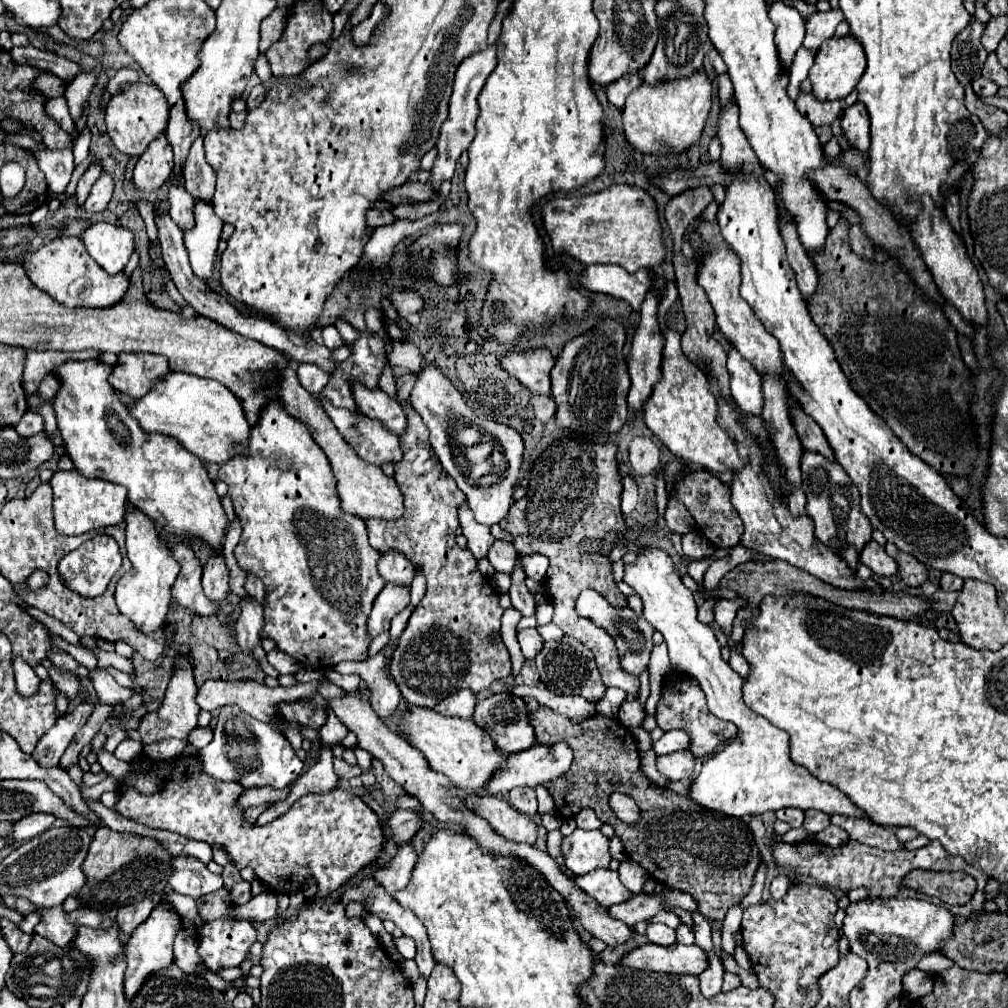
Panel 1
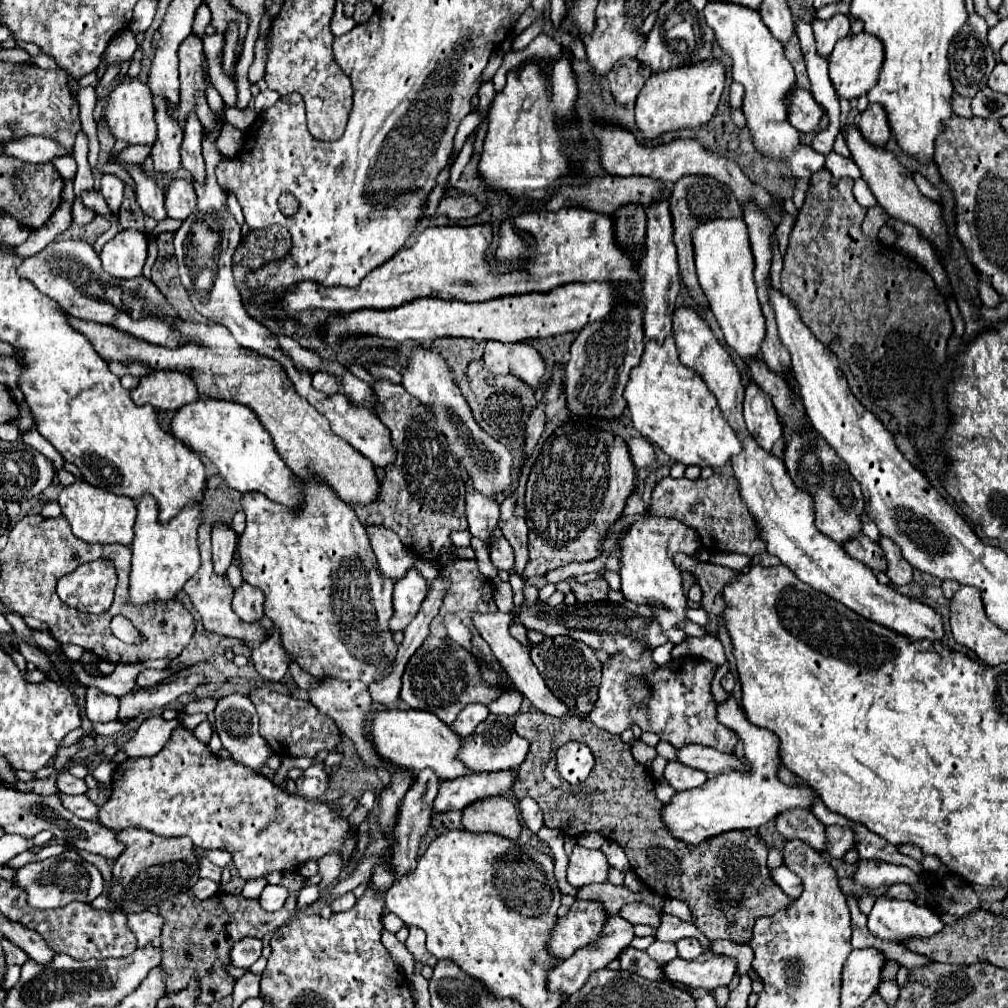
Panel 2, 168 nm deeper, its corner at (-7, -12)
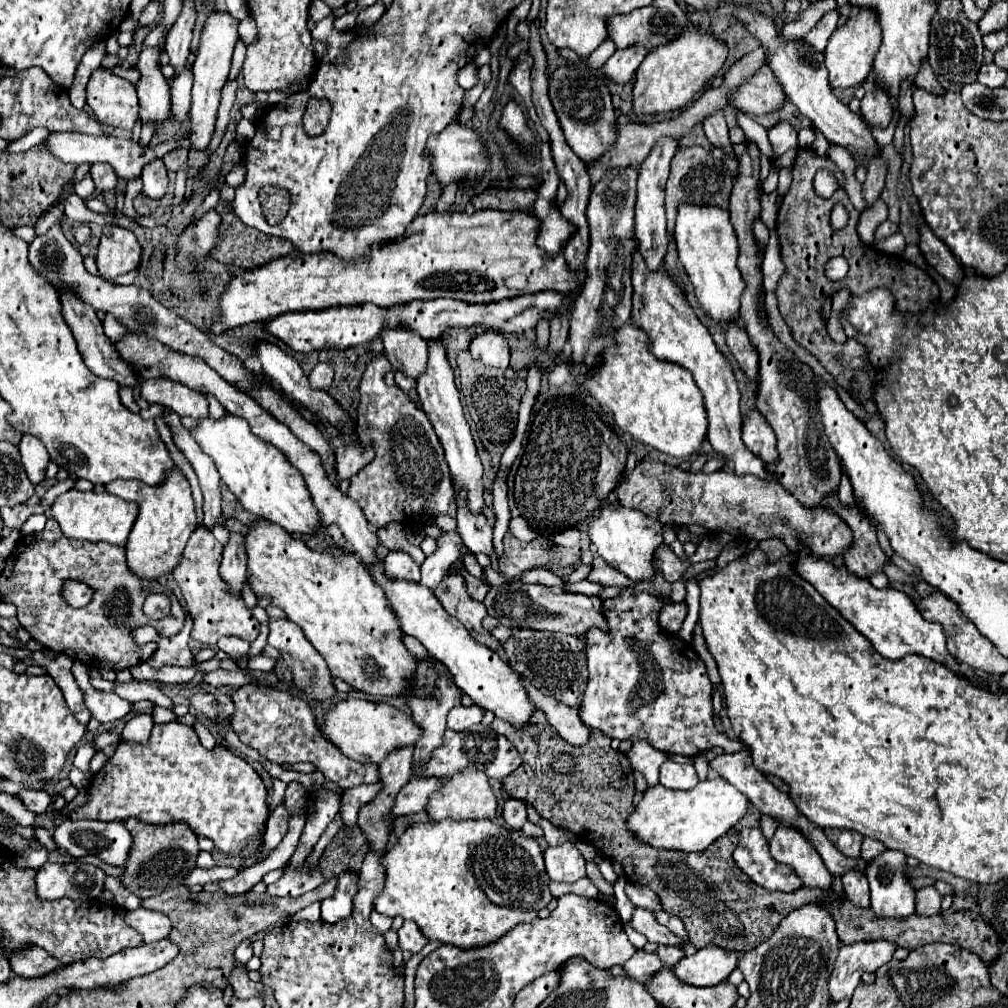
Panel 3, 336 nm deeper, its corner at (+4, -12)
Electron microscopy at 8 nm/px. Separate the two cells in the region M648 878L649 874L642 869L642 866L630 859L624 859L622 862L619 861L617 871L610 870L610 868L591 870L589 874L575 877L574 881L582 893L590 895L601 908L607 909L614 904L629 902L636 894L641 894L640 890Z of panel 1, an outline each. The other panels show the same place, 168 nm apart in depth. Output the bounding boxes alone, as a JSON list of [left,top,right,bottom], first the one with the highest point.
[[617,859,649,895],[574,868,635,909]]

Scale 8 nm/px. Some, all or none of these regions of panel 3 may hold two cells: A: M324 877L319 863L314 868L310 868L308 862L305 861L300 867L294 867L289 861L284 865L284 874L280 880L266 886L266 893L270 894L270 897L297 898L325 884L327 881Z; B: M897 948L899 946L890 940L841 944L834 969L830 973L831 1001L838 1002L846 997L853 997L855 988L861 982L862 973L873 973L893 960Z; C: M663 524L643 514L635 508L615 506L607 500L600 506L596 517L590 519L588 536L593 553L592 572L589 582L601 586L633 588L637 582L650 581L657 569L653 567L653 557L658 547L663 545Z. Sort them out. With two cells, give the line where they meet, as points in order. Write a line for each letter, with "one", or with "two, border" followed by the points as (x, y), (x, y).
A: one
B: one
C: two, border (594, 552), (608, 564), (622, 571), (636, 582)

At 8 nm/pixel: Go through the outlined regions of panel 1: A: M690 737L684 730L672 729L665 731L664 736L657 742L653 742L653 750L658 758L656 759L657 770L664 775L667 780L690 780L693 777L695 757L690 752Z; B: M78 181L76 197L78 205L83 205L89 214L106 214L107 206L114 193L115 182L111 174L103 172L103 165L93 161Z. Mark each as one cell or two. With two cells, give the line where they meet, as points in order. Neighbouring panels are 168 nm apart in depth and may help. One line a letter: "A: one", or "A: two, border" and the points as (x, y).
A: two, border (688, 749), (676, 750), (658, 756)
B: two, border (102, 170), (91, 185), (83, 205)

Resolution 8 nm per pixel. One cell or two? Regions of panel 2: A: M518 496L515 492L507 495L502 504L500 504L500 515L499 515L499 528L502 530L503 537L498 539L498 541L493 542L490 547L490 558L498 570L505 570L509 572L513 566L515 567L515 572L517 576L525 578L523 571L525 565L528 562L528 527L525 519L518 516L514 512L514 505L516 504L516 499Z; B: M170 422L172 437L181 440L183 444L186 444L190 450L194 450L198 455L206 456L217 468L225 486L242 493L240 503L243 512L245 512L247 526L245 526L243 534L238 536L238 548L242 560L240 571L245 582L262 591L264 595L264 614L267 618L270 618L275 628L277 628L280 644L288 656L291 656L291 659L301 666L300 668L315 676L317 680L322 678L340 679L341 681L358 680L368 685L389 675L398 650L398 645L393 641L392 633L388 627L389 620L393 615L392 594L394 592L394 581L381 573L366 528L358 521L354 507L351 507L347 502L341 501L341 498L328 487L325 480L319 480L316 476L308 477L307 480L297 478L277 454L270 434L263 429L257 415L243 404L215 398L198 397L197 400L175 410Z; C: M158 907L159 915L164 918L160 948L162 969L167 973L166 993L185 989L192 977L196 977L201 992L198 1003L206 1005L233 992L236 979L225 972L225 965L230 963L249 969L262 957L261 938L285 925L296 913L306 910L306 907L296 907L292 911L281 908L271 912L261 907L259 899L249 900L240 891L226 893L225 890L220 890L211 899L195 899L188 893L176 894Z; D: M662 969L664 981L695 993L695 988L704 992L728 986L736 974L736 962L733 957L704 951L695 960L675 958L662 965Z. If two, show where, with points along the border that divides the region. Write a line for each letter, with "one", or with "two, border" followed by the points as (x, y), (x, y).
A: two, border (504, 536), (513, 550), (515, 566)
B: two, border (297, 478), (301, 499), (296, 506), (289, 507), (255, 490), (248, 490), (242, 493)
C: two, border (260, 939), (257, 936), (248, 936), (236, 940), (228, 952), (230, 962)
D: one

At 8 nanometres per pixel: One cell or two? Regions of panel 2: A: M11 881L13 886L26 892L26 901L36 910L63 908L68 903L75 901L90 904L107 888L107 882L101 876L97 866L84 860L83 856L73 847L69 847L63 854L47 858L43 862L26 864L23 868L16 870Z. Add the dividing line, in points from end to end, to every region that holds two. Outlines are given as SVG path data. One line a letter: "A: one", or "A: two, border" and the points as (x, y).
A: one

